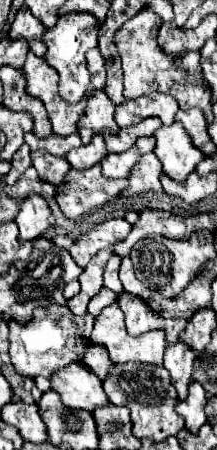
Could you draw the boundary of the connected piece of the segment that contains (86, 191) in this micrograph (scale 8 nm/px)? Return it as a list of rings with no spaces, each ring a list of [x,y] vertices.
[[[92,166],[90,170],[72,168],[66,176],[66,186],[58,188],[56,200],[64,216],[74,220],[90,214],[108,198],[116,198],[127,185],[127,179],[114,180],[102,176],[100,166]]]

